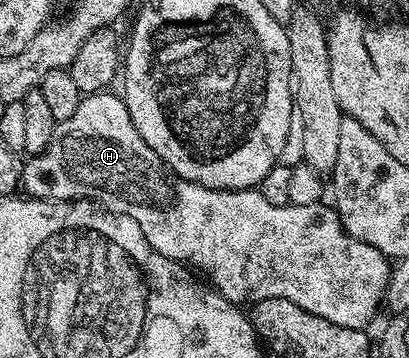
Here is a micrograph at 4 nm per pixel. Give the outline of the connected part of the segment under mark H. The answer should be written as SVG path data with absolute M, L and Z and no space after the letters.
M111 93L88 94L80 97L77 112L73 112L73 116L69 116L69 120L56 125L47 147L40 154L26 159L23 166L21 186L30 197L44 200L90 200L102 206L104 210L111 210L115 214L124 214L133 220L137 220L137 228L141 228L141 232L145 232L145 240L149 240L151 247L157 252L161 252L161 256L170 258L172 262L182 262L184 266L195 272L204 270L211 277L209 279L210 285L218 290L222 298L227 298L236 304L244 304L243 302L254 304L270 298L284 298L285 300L293 300L293 304L305 308L305 312L313 312L313 316L321 316L341 328L362 330L370 327L369 324L374 320L379 306L381 308L384 305L384 294L393 266L377 248L373 248L368 242L362 242L348 234L334 205L323 206L324 203L318 201L304 206L292 206L290 204L274 206L269 204L269 200L265 200L265 196L261 196L258 189L255 188L250 190L210 190L199 182L190 182L181 176L177 176L168 168L165 160L161 160L161 156L157 156L157 152L153 152L153 148L149 148L149 144L145 144L145 140L141 140L141 132L137 132L122 97L118 93Z

